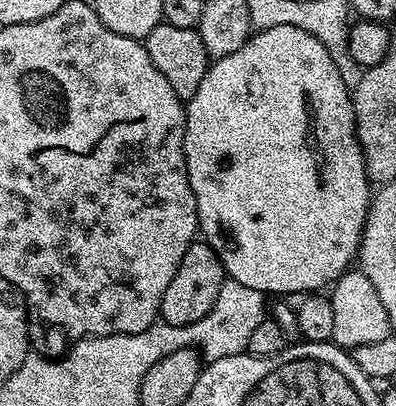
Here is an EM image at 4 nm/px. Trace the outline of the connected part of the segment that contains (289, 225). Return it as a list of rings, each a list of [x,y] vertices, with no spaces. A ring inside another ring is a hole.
[[[247,40],[239,49],[235,49],[235,53],[227,53],[227,57],[212,60],[203,81],[199,81],[199,89],[195,89],[195,97],[185,103],[185,164],[187,177],[191,181],[191,193],[195,193],[200,234],[225,266],[226,276],[239,281],[239,285],[247,285],[266,297],[317,293],[336,283],[358,258],[361,235],[368,219],[371,184],[363,161],[363,149],[357,140],[351,90],[344,84],[335,61],[331,59],[322,41],[252,43]]]

